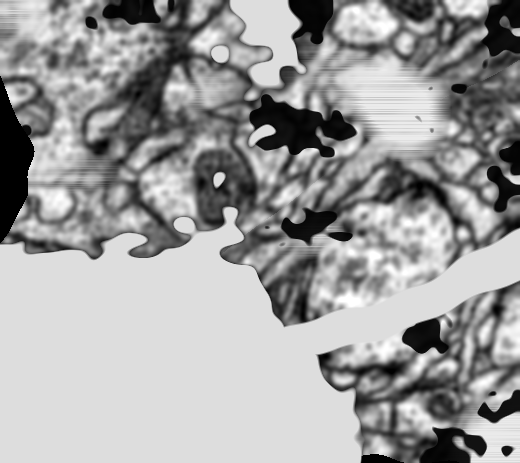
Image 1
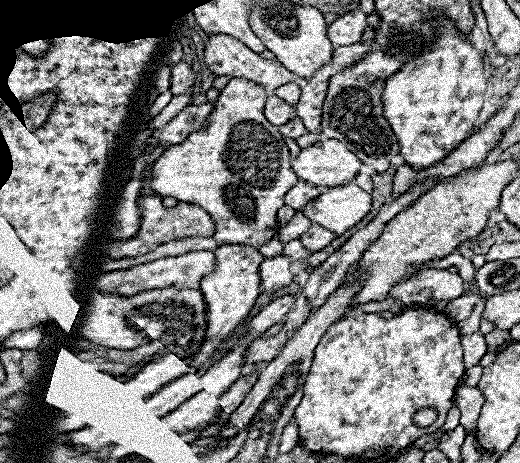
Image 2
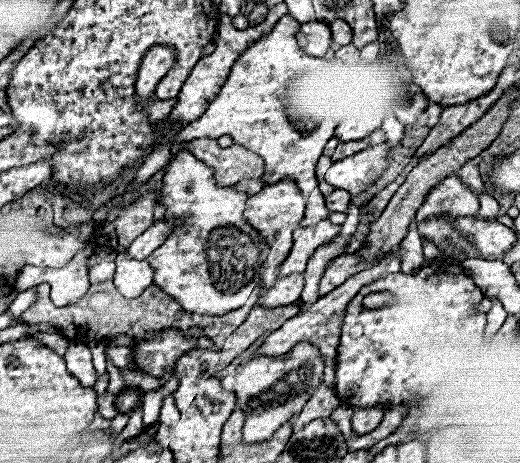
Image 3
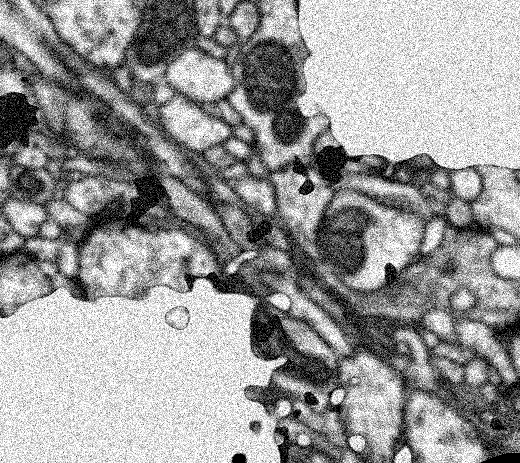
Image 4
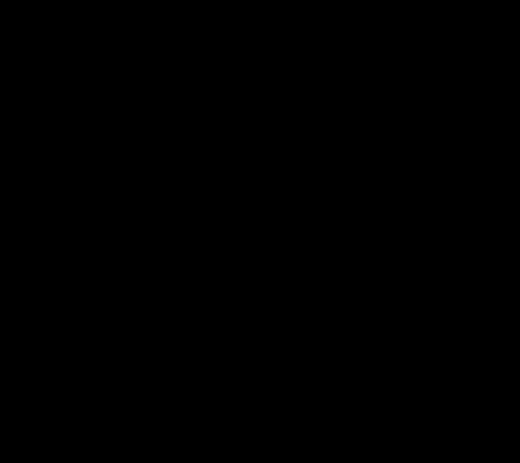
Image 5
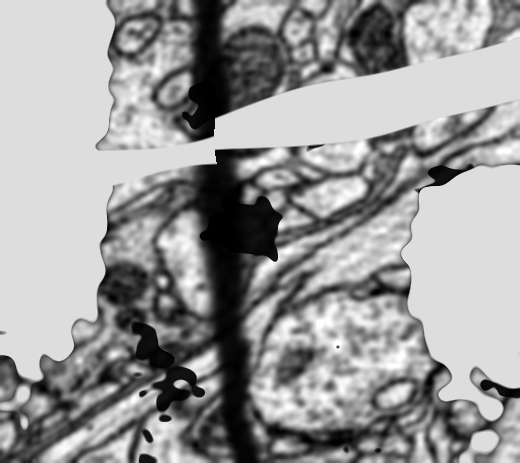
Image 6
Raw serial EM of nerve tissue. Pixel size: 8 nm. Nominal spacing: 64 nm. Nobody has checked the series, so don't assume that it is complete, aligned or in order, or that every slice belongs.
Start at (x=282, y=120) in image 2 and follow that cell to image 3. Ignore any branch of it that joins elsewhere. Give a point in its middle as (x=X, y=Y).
(x=314, y=39)

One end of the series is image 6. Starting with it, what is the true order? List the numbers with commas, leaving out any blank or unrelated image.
6, 2, 4, 1, 3

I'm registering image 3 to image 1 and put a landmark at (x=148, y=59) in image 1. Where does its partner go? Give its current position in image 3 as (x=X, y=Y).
(x=153, y=143)

